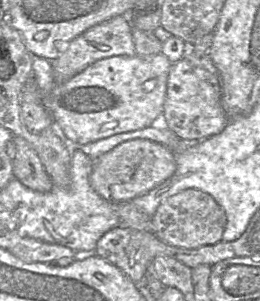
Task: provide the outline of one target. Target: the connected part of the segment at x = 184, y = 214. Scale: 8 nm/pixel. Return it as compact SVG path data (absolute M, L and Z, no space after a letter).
M187 189L168 197L152 216L152 229L156 237L167 245L185 249L223 241L226 223L223 208L209 194L196 189Z

